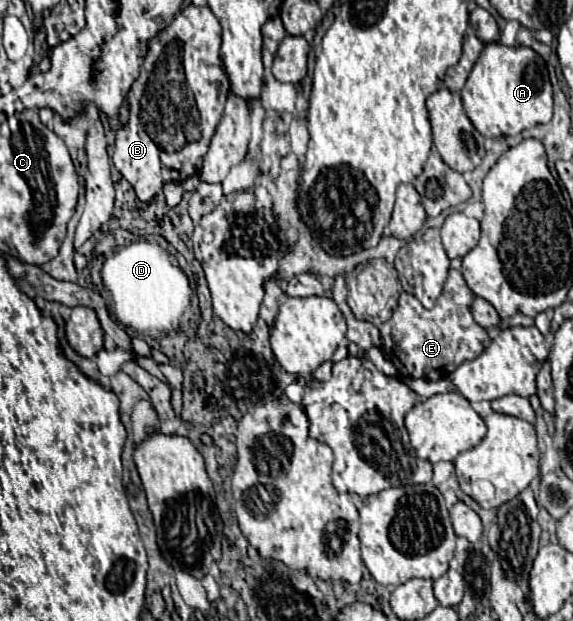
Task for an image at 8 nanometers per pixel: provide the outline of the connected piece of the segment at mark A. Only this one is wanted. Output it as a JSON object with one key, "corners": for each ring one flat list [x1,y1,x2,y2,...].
{"corners":[[487,43,477,59,461,99,467,117,483,137,515,137,523,129,549,123,553,115,551,81,545,61,529,47,505,47]]}

